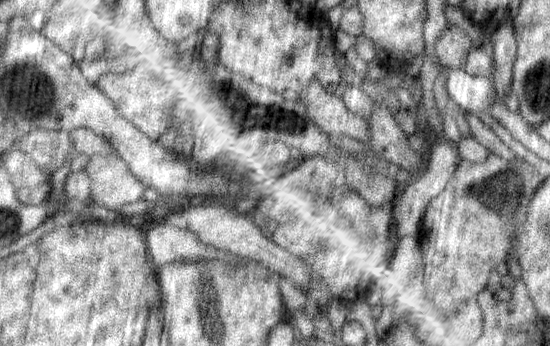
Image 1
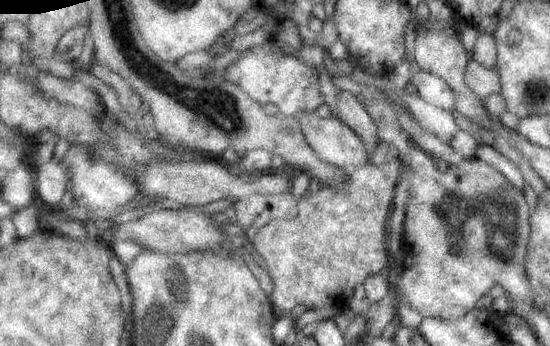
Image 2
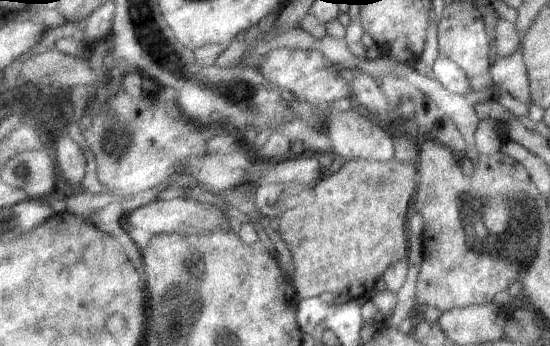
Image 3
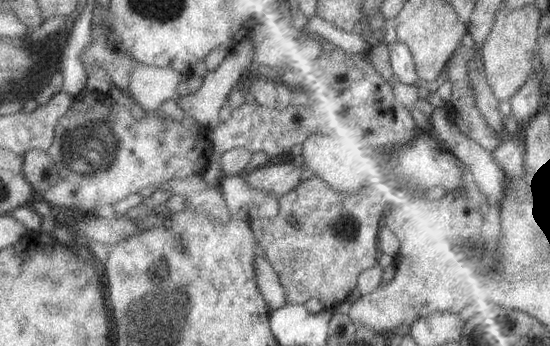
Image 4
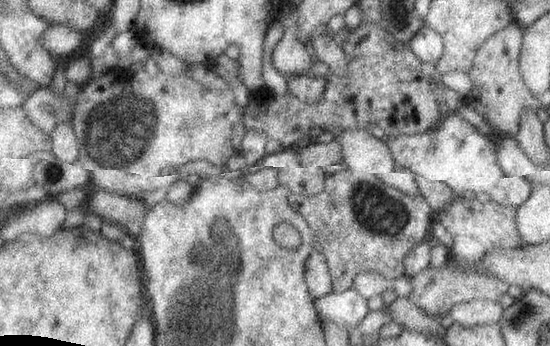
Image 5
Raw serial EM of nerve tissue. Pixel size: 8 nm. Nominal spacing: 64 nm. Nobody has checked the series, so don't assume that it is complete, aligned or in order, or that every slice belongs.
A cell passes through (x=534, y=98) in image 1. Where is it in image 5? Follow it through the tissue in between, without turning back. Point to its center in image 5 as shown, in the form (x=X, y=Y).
(x=541, y=42)

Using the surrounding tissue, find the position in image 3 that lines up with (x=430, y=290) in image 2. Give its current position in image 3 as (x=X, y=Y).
(x=449, y=283)

